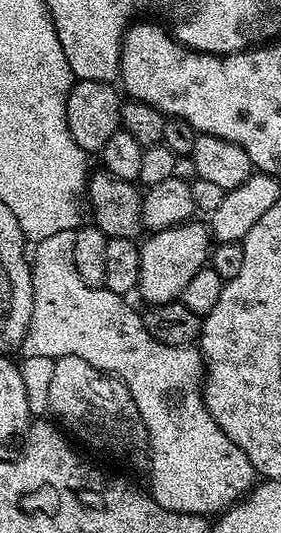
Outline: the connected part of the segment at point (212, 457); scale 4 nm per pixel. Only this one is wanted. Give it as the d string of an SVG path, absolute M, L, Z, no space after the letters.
M76 231L54 233L46 239L36 240L31 251L33 273L33 308L31 321L19 351L29 359L42 355L46 361L63 357L79 357L87 365L95 365L103 373L120 379L139 409L145 431L149 435L147 456L149 455L149 484L154 501L168 511L188 515L216 516L234 506L254 486L255 472L247 453L219 429L219 425L205 408L205 401L199 388L203 383L203 356L196 346L176 347L155 341L145 327L142 312L136 311L123 295L108 291L105 286L89 287L87 281L79 277L75 269Z

